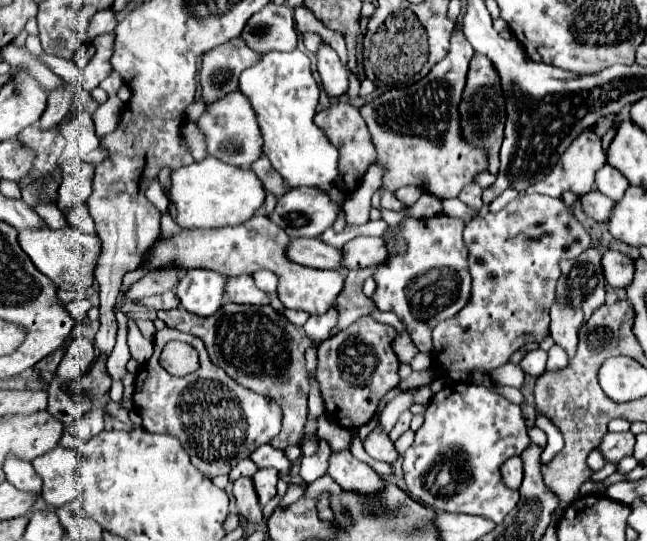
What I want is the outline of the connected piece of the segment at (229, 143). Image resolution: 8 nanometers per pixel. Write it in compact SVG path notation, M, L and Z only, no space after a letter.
M232 92L226 98L208 104L204 114L198 118L200 130L206 134L208 154L214 158L220 158L226 164L232 166L252 166L262 156L262 132L258 130L254 108L250 106L250 100L242 96L242 92Z

